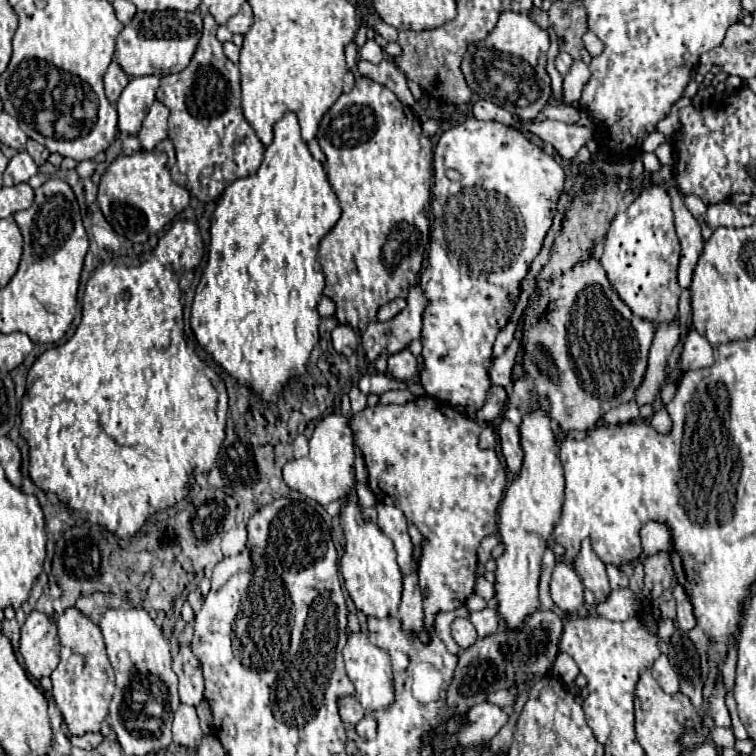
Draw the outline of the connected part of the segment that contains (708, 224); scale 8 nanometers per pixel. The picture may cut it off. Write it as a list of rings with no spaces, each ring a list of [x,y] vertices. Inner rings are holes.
[[[721,201],[717,205],[709,205],[707,211],[697,221],[699,221],[701,229],[703,229],[703,239],[705,241],[711,237],[711,233],[717,227],[747,227],[747,225],[753,223],[747,213],[741,213],[729,201]]]

